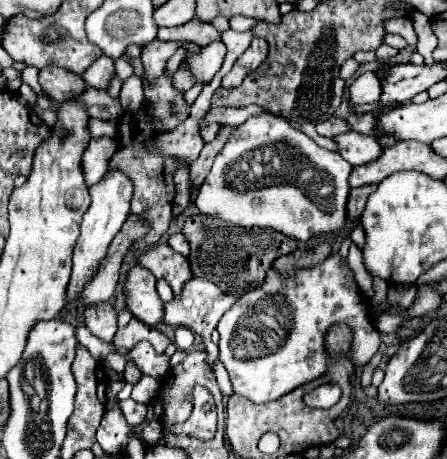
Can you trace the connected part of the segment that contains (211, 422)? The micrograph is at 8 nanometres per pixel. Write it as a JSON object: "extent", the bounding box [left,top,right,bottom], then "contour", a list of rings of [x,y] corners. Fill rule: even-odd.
{"extent":[174,387,217,440],"contour":[[[196,387],[192,393],[192,415],[184,423],[174,427],[174,433],[192,435],[202,440],[210,440],[217,429],[216,406],[212,403],[212,395],[204,387]]]}

